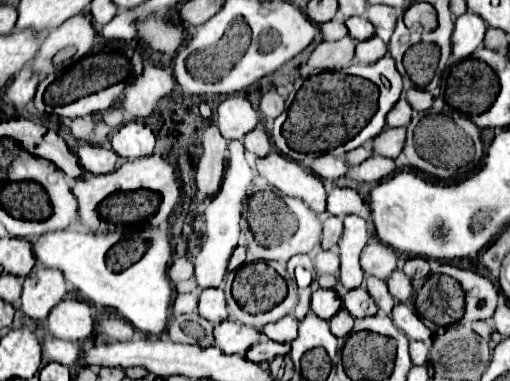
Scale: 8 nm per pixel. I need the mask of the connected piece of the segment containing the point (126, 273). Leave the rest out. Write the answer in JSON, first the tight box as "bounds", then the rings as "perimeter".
{"bounds":[34,227,172,335],"perimeter":[[[144,227],[144,239],[150,241],[146,255],[130,265],[124,271],[112,271],[106,265],[106,253],[110,245],[118,243],[122,231],[104,231],[104,233],[80,233],[80,231],[54,231],[42,235],[34,243],[36,261],[44,267],[60,269],[68,283],[76,287],[90,303],[110,307],[118,311],[122,319],[128,319],[138,331],[148,335],[160,335],[168,323],[168,307],[172,301],[172,283],[166,275],[168,267],[168,231],[160,227]]]}

